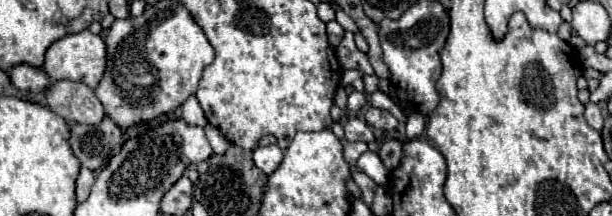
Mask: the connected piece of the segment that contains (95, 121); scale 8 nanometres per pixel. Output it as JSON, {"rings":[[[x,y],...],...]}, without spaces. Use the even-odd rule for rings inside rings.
{"rings":[[[81,81],[53,83],[47,93],[47,105],[71,123],[99,125],[105,117],[105,109],[95,97],[95,91]]]}

